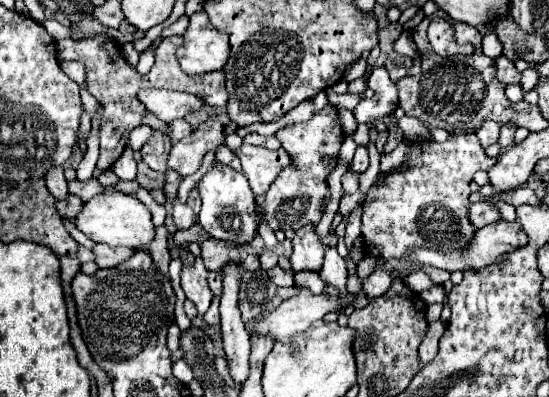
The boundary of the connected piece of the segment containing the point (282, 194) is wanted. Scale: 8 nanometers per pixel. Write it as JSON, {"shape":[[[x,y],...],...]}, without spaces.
{"shape":[[[328,104],[326,108],[318,110],[310,120],[306,122],[294,122],[276,132],[276,138],[280,140],[282,148],[292,156],[294,168],[284,168],[278,178],[270,184],[264,198],[260,198],[258,208],[262,210],[266,222],[270,228],[276,230],[300,230],[308,222],[314,226],[320,222],[322,216],[322,204],[328,196],[328,174],[330,168],[324,162],[324,158],[336,158],[338,150],[344,142],[344,130],[338,118],[336,106]]]}

